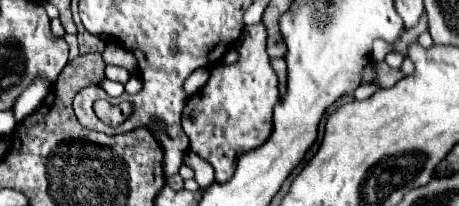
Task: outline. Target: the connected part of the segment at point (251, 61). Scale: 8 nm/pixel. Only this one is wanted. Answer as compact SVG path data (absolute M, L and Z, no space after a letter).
M263 22L247 26L237 42L239 60L211 70L207 84L189 96L183 108L183 130L189 136L189 148L211 162L215 180L227 182L237 168L243 152L259 148L273 130L273 108L279 102L279 80L267 54L267 28Z

